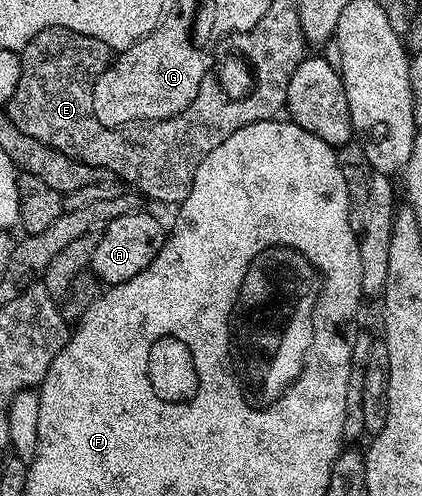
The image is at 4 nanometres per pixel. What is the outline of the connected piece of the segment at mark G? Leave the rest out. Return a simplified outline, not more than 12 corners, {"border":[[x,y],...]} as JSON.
{"border":[[153,31],[93,87],[100,124],[176,118],[205,76],[195,46]]}

